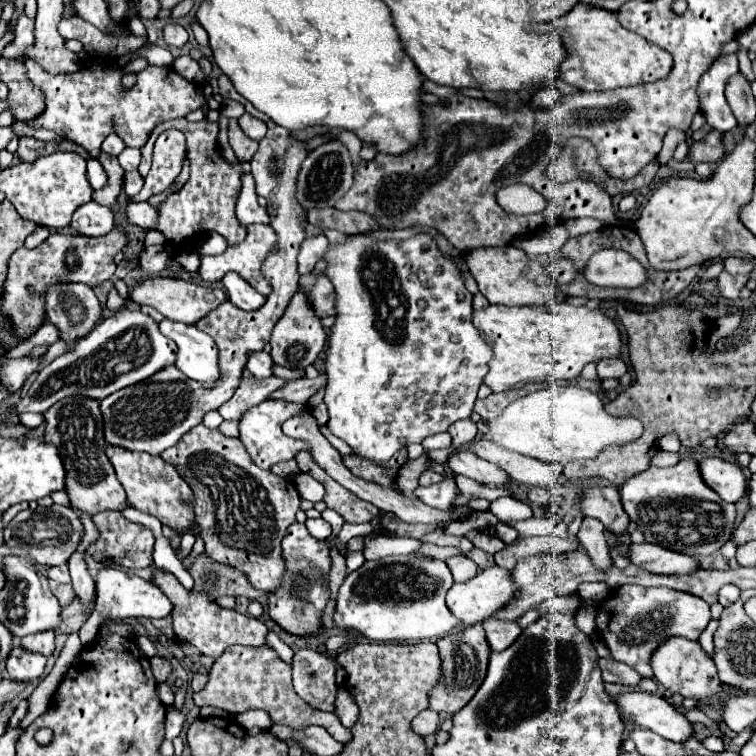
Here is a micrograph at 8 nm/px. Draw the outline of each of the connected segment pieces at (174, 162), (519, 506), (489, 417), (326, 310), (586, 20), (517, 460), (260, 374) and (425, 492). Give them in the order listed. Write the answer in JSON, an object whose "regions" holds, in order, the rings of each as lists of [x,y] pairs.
{"regions":[[[[167,129],[167,131],[163,131],[157,137],[155,147],[153,147],[153,167],[151,167],[149,175],[145,177],[145,185],[143,185],[143,189],[135,197],[129,197],[129,203],[147,201],[151,195],[157,195],[157,193],[165,191],[175,181],[175,177],[181,173],[183,161],[185,161],[185,137],[183,137],[183,133],[179,129]]],[[[501,497],[501,499],[493,501],[489,511],[491,511],[499,521],[503,521],[503,523],[527,519],[527,517],[533,515],[529,503],[523,503],[523,501],[515,499],[515,497]]],[[[507,391],[507,393],[491,393],[489,397],[485,397],[485,399],[477,399],[477,403],[475,403],[475,411],[481,415],[481,419],[485,421],[485,423],[491,423],[491,421],[495,421],[499,415],[501,415],[501,411],[511,403],[511,401],[515,401],[517,397],[521,395],[521,391]]],[[[319,275],[315,285],[313,285],[313,289],[307,295],[307,303],[311,303],[311,309],[315,311],[315,315],[319,319],[323,319],[323,317],[335,315],[333,297],[335,297],[335,291],[333,291],[331,281],[325,275]]],[[[577,3],[565,17],[553,23],[535,25],[539,33],[559,33],[567,45],[567,57],[561,67],[561,79],[577,85],[581,91],[611,91],[617,87],[631,87],[653,83],[671,71],[673,57],[661,47],[649,43],[641,35],[623,29],[615,13]]],[[[485,439],[473,441],[469,449],[481,459],[499,465],[515,483],[523,483],[527,487],[555,487],[563,473],[563,465],[531,459]]],[[[257,351],[257,353],[251,353],[249,355],[249,361],[247,361],[247,369],[253,377],[257,379],[267,379],[273,375],[273,361],[271,361],[271,355],[265,353],[265,351]]],[[[443,479],[441,483],[435,483],[429,487],[417,487],[413,491],[413,497],[431,507],[449,509],[451,501],[455,499],[455,483],[451,479]]]]}

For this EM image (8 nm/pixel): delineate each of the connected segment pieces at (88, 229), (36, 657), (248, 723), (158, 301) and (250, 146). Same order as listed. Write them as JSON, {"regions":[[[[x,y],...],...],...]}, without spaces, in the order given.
{"regions":[[[[95,201],[81,205],[71,219],[71,229],[81,235],[99,237],[113,229],[113,213],[109,207],[103,207]]],[[[13,641],[13,649],[7,659],[7,673],[13,681],[31,681],[41,677],[45,671],[45,657],[41,653],[27,653],[19,649],[19,641]]],[[[243,711],[239,715],[235,715],[237,723],[245,729],[251,729],[251,727],[259,727],[259,729],[269,729],[273,723],[269,719],[267,713],[261,713],[261,711]]],[[[157,277],[157,279],[149,279],[143,285],[135,287],[131,291],[131,299],[137,305],[149,305],[149,307],[157,309],[159,313],[163,313],[163,317],[167,317],[171,321],[195,325],[195,321],[203,319],[207,313],[211,313],[211,309],[217,309],[221,305],[221,301],[227,301],[227,295],[221,287],[197,285],[197,283],[191,283],[191,281],[183,281],[183,279]]],[[[235,119],[229,121],[229,145],[233,147],[235,157],[237,157],[239,161],[251,161],[251,157],[253,157],[255,151],[257,151],[257,141],[249,139],[249,137],[241,131],[241,127],[239,127],[239,123],[237,123]]]]}

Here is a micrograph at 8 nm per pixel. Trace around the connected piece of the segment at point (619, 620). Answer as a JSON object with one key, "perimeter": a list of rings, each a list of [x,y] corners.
{"perimeter":[[[625,585],[625,605],[617,607],[615,597],[609,597],[599,607],[597,631],[601,633],[613,659],[627,663],[643,677],[651,677],[651,665],[649,665],[651,651],[655,651],[655,647],[661,641],[665,641],[671,635],[699,639],[709,621],[711,621],[709,605],[691,593],[667,587]]]}

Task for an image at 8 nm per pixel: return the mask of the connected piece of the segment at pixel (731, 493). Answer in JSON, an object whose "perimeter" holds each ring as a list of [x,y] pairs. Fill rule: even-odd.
{"perimeter":[[[707,457],[699,461],[703,481],[727,503],[737,503],[745,491],[747,481],[739,465],[727,463],[719,457]]]}

